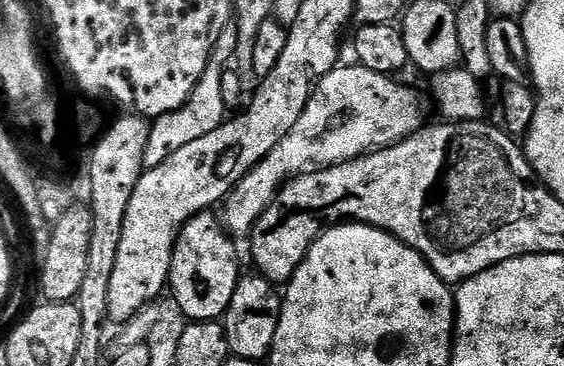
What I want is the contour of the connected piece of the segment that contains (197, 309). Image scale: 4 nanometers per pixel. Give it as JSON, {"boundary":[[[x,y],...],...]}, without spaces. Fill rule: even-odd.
{"boundary":[[[212,211],[201,212],[185,224],[173,248],[169,288],[178,308],[188,321],[217,320],[224,317],[241,277],[236,241],[220,217]]]}

